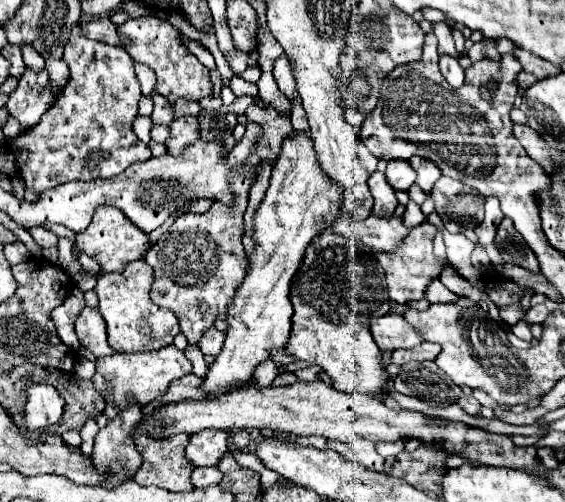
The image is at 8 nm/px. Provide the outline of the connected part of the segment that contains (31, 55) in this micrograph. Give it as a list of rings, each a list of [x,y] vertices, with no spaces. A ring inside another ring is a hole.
[[[31,45],[22,46],[22,54],[25,65],[35,72],[40,72],[45,67],[44,58]]]

